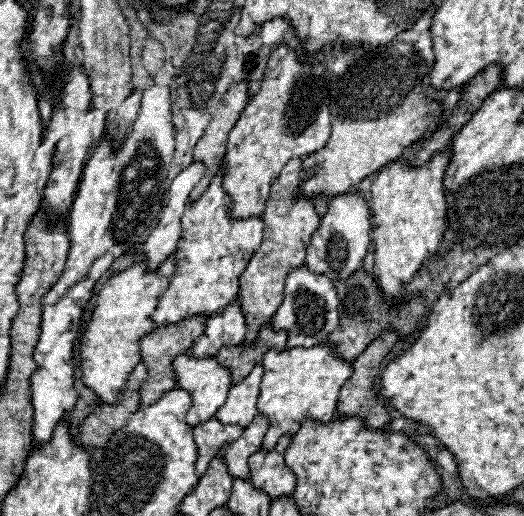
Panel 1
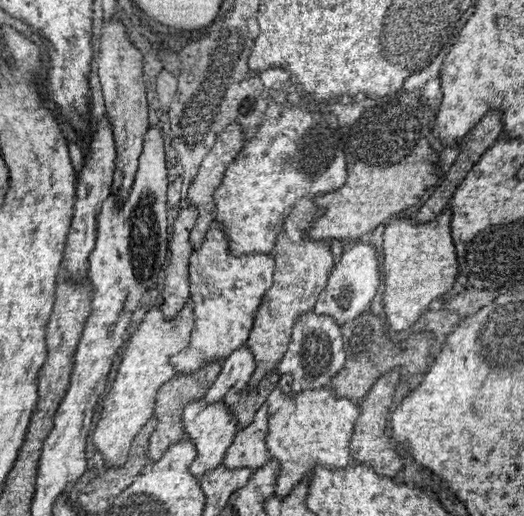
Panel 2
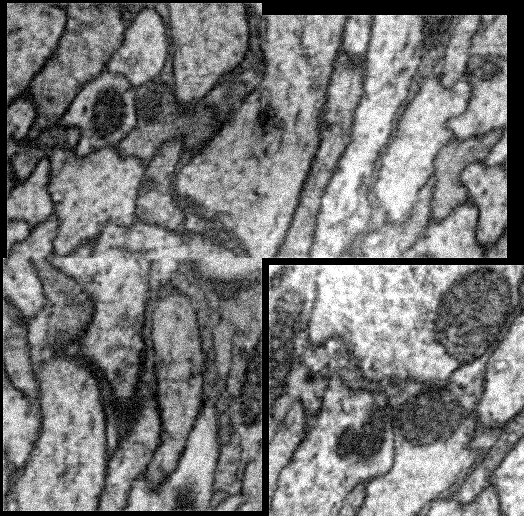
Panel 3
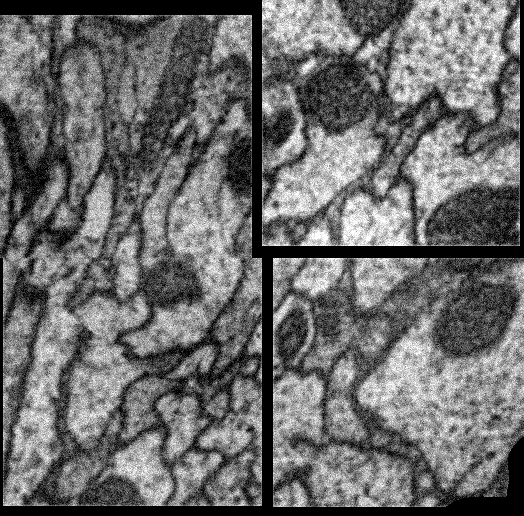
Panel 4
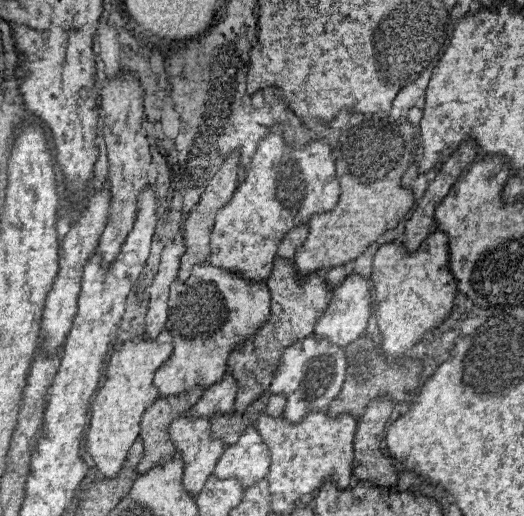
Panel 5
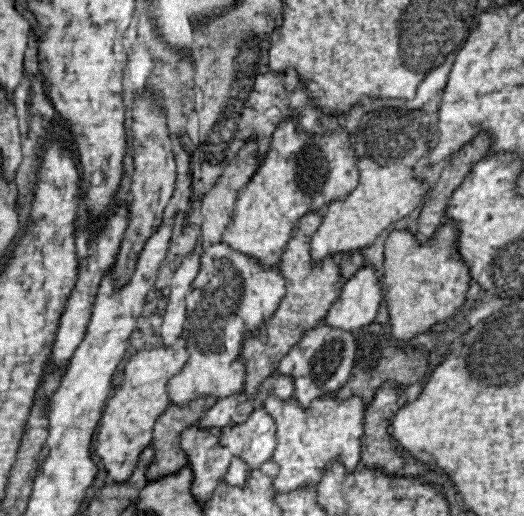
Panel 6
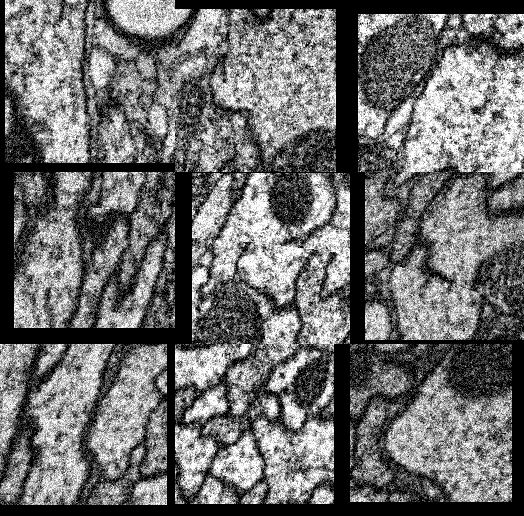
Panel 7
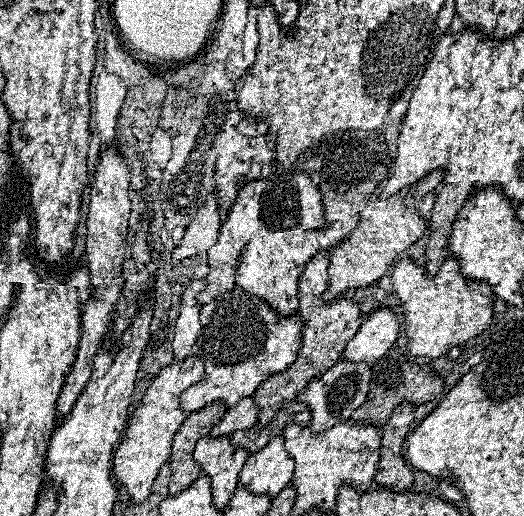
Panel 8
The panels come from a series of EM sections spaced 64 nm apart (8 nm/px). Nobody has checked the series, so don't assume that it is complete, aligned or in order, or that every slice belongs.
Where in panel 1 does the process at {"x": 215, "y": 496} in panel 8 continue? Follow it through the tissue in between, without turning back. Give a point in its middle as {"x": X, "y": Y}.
{"x": 209, "y": 382}

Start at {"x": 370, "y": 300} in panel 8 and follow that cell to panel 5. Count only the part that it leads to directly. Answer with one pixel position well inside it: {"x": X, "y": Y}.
{"x": 336, "y": 276}

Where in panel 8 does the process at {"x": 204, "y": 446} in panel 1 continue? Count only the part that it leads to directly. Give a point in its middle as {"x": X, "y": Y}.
{"x": 242, "y": 514}

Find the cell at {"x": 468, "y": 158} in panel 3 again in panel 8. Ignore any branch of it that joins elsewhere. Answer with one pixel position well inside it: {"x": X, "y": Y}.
{"x": 197, "y": 426}

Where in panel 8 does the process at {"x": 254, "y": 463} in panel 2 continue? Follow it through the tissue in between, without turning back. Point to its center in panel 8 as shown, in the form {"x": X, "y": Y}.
{"x": 269, "y": 470}

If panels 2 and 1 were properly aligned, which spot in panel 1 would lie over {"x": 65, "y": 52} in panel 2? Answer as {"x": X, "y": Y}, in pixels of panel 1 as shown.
{"x": 45, "y": 14}

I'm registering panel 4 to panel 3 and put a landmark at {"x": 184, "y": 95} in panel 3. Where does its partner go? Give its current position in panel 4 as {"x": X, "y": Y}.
{"x": 366, "y": 294}

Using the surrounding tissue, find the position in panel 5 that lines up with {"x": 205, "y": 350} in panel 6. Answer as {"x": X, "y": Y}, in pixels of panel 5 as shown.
{"x": 187, "y": 348}

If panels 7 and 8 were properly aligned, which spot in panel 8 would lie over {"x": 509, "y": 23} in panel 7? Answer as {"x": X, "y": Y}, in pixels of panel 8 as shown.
{"x": 504, "y": 0}

